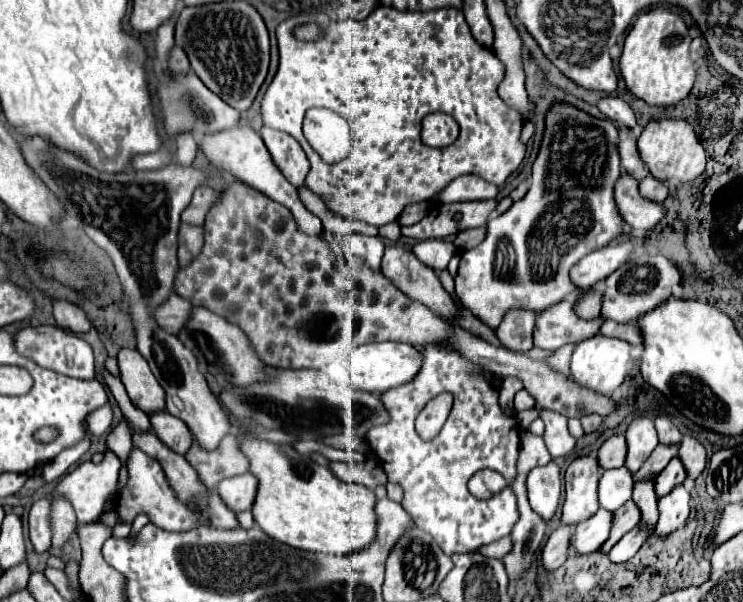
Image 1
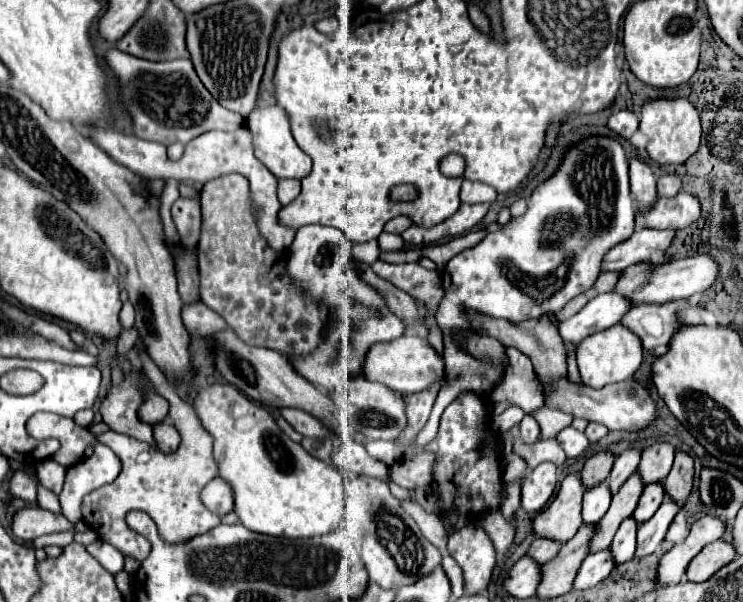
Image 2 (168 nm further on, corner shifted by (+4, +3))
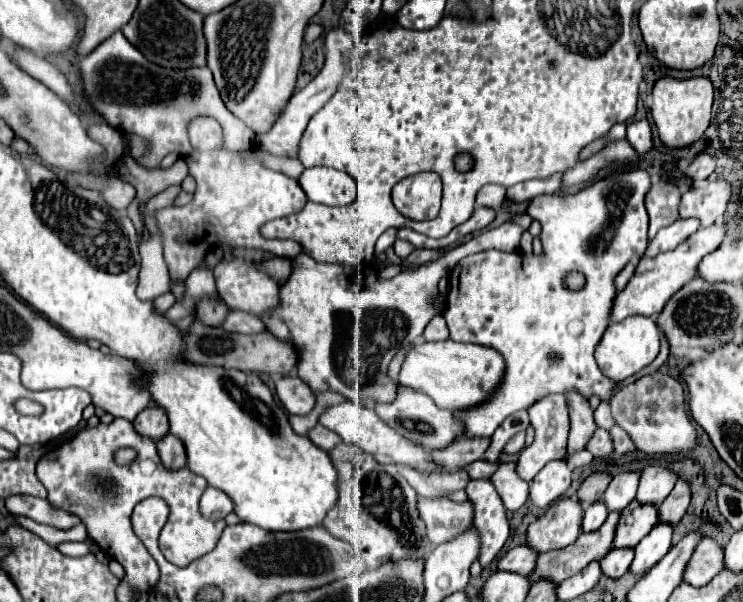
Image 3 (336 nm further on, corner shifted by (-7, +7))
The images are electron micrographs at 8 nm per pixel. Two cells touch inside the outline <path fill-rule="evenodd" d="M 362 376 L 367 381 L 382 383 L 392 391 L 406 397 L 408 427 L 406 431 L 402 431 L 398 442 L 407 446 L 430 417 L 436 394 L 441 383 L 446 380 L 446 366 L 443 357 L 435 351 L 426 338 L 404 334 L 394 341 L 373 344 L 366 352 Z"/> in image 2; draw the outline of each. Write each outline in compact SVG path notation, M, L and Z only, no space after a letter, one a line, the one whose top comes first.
M404 334L399 339L386 343L376 343L366 352L362 366L362 376L367 381L382 383L404 397L414 395L446 380L445 360L430 345L426 338Z
M433 383L430 387L406 397L406 414L408 417L408 427L402 431L398 442L407 446L417 433L423 428L425 422L430 417L430 410L436 399L436 394L440 389L441 383Z

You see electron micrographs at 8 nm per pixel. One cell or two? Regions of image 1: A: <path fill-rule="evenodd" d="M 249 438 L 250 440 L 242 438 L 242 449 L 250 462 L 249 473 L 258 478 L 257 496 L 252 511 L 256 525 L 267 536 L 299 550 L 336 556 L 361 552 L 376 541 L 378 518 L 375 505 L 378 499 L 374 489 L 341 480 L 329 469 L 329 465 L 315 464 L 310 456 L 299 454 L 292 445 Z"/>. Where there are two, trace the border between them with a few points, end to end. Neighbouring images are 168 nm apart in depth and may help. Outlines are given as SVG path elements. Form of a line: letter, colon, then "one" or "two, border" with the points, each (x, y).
A: one

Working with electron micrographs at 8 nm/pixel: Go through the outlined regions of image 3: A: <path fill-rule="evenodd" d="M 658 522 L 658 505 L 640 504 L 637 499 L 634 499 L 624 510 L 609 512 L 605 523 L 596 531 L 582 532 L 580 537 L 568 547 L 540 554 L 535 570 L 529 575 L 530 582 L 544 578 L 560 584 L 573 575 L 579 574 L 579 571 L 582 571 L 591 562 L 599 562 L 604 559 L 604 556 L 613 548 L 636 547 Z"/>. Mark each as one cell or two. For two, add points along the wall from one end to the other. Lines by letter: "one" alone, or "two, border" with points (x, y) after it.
A: two, border (622, 510), (615, 528), (613, 547)

